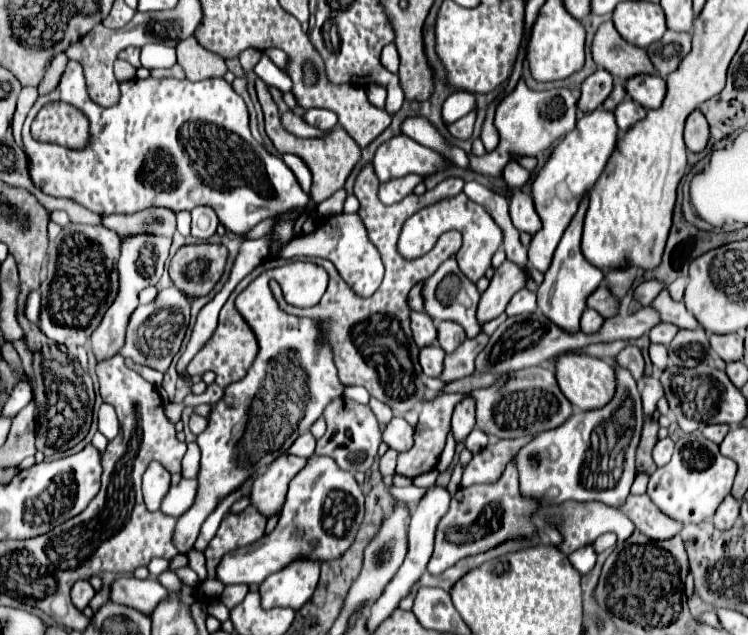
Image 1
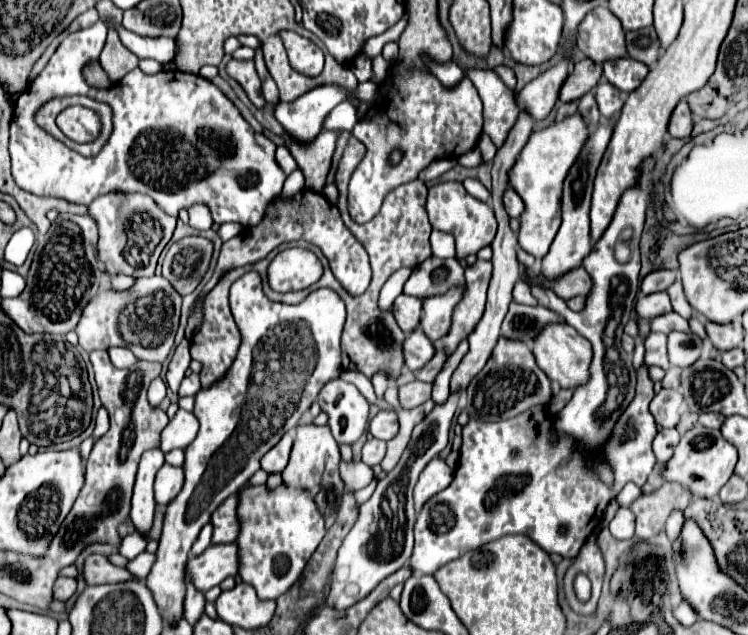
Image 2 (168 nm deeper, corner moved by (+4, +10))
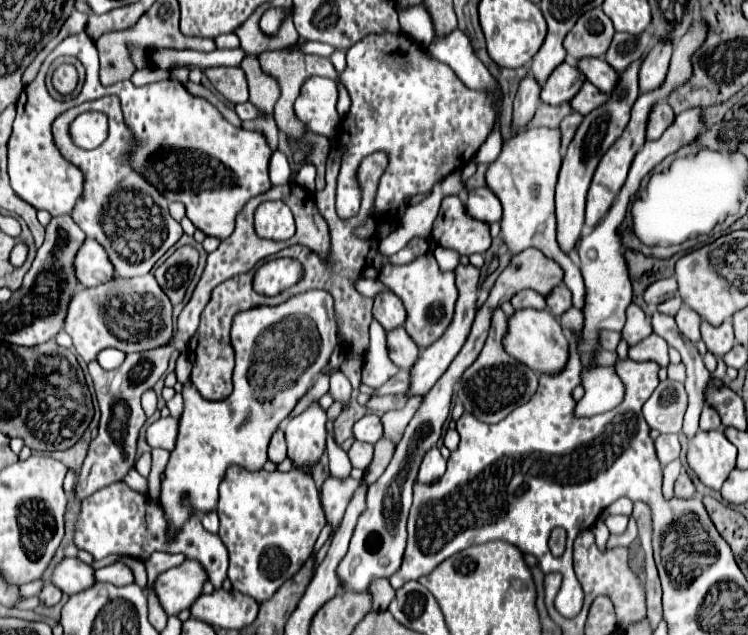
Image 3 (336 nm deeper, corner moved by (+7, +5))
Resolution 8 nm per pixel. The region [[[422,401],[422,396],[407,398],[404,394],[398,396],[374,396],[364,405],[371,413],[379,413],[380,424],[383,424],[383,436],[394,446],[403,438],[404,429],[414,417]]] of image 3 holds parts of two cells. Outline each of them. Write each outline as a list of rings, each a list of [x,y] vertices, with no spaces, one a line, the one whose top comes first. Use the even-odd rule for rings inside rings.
[[[404,394],[398,396],[374,396],[364,405],[371,413],[384,413],[390,410],[402,409],[408,398]]]
[[[422,396],[408,398],[407,404],[402,409],[390,410],[380,415],[380,424],[383,424],[383,436],[386,441],[391,441],[394,446],[403,438],[404,429],[414,417],[422,401]]]

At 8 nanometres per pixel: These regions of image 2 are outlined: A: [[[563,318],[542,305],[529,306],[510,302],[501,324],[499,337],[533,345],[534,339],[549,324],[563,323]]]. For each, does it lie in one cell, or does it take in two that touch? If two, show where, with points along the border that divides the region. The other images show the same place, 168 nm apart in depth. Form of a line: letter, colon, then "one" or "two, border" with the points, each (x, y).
A: one

